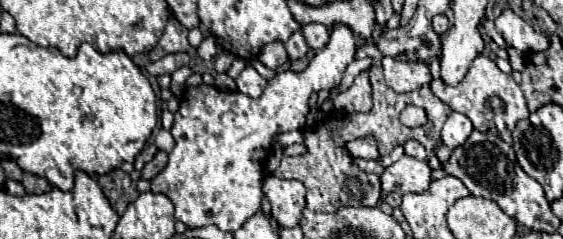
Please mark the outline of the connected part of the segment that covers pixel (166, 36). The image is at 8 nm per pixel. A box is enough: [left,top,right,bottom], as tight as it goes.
[147,18,191,60]

